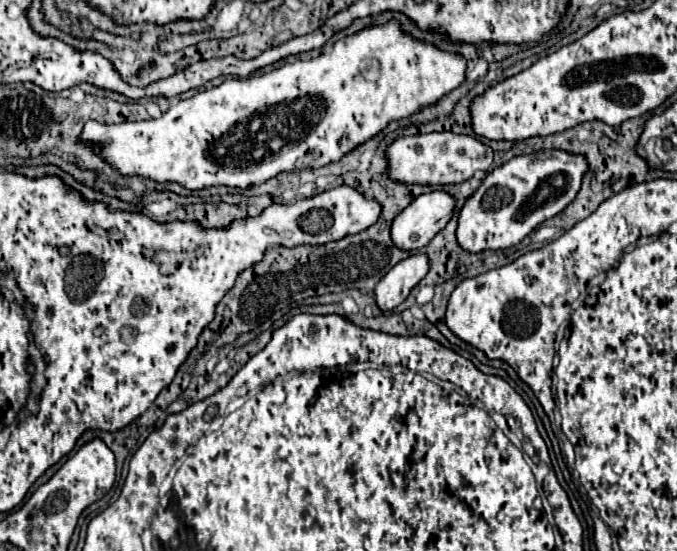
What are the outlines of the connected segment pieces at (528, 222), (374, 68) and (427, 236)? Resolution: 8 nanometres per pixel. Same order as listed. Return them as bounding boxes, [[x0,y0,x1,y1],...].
[[455,149,587,253],[81,19,467,189],[391,191,453,251]]

